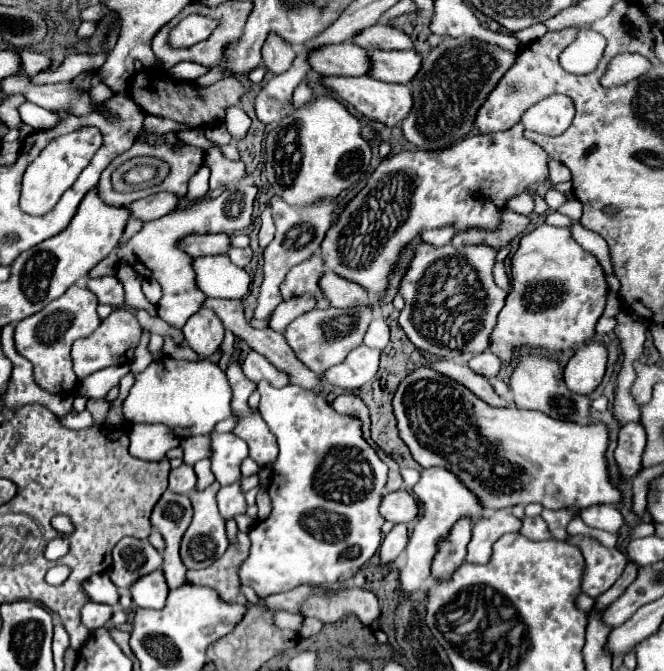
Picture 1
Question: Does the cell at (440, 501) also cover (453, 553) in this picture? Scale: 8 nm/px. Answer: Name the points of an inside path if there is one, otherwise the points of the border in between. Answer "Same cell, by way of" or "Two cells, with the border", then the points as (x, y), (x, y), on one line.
Two cells, with the border (431, 580), (431, 567), (434, 556), (436, 556), (440, 544), (448, 539), (456, 522), (459, 522), (461, 519), (468, 519), (473, 523)

